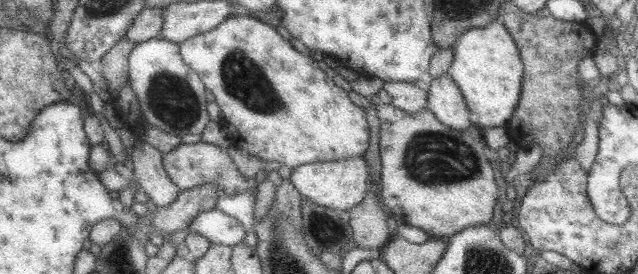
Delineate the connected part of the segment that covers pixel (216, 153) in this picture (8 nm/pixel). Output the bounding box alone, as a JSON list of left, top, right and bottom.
[162,142,257,198]

